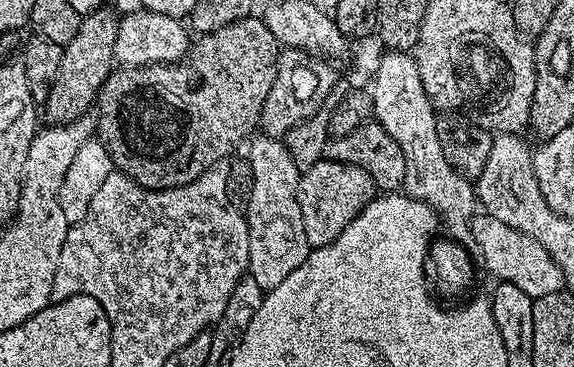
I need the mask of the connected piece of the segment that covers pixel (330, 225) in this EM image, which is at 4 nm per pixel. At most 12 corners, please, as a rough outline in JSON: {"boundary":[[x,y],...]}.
{"boundary":[[321,159],[301,172],[303,230],[335,242],[372,202],[371,174]]}

